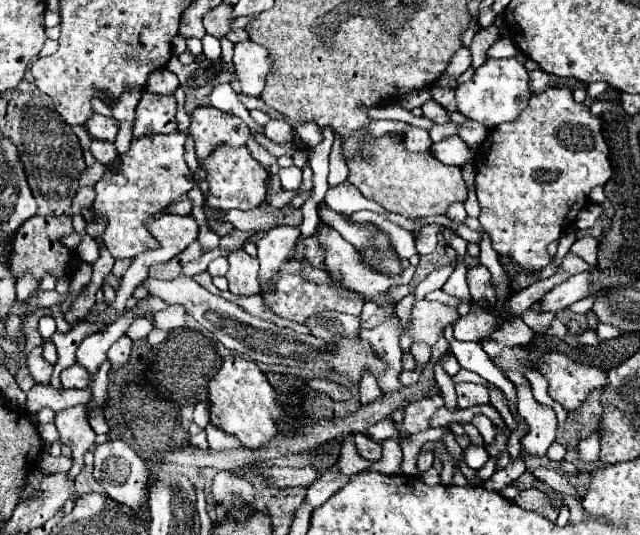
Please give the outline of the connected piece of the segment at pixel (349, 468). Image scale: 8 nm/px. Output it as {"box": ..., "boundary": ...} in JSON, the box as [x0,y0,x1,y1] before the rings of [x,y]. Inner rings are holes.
{"box":[340,433,372,475],"boundary":[[[348,433],[342,441],[342,449],[340,449],[340,469],[344,475],[354,475],[354,473],[360,473],[364,471],[366,467],[370,467],[372,461],[364,461],[354,445],[354,435]]]}

